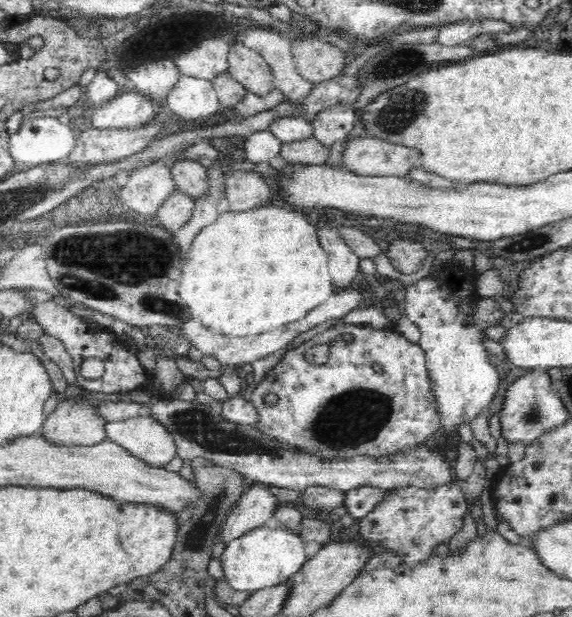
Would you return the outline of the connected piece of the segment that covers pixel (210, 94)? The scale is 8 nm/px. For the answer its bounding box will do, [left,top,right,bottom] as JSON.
[165,73,220,120]

